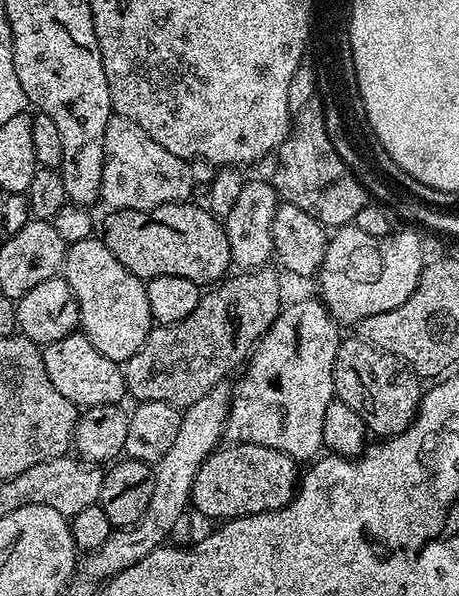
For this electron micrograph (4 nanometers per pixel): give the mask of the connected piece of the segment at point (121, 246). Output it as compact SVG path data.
M186 201L159 205L150 211L110 210L109 216L105 219L105 232L103 232L107 249L111 249L111 253L119 257L120 263L127 265L127 269L138 275L142 281L166 275L167 277L187 277L187 281L195 281L199 285L216 284L226 278L225 270L231 267L233 258L222 220L204 206L201 207L196 207L193 201Z

